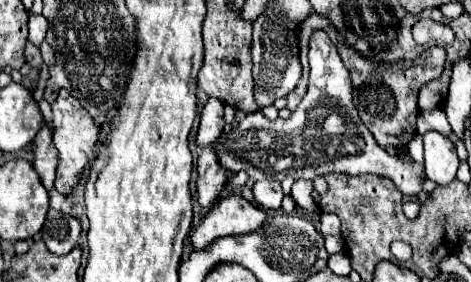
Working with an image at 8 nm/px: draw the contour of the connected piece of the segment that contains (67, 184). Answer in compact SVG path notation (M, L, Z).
M67 89L59 91L57 101L53 103L53 145L59 153L59 163L57 163L57 179L55 179L55 189L63 195L69 195L71 189L77 185L83 167L89 161L87 153L93 153L99 127L93 123L91 115L77 103L77 99L71 97Z

